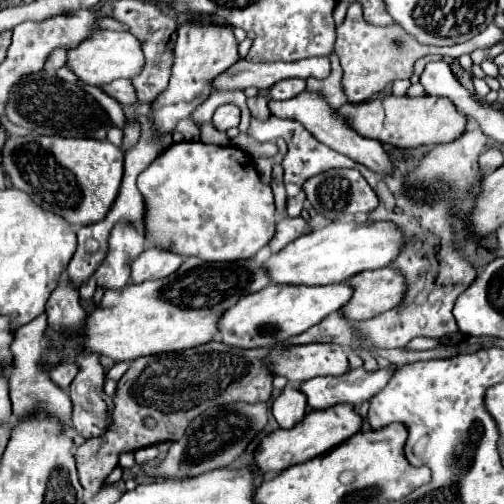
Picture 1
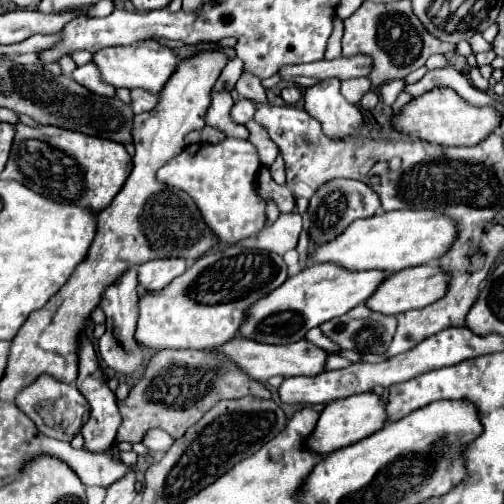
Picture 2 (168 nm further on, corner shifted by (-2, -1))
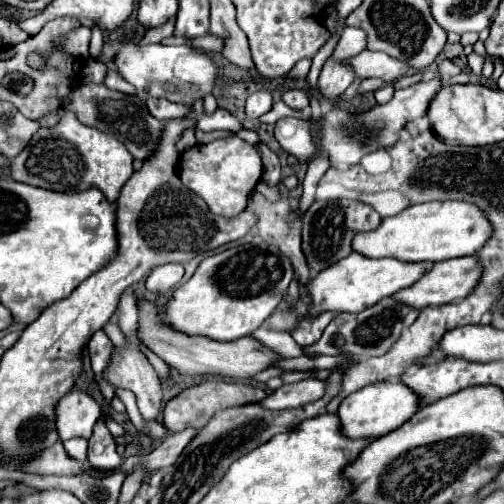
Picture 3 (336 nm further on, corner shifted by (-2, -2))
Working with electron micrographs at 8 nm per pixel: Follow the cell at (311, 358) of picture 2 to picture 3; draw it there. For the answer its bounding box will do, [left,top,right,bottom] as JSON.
[136,299,280,379]

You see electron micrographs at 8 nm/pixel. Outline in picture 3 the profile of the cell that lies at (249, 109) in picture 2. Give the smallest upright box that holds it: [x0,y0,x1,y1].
[246,87,272,119]

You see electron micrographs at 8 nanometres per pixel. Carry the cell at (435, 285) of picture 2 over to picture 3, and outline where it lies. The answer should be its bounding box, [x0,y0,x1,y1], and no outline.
[394,255,484,309]

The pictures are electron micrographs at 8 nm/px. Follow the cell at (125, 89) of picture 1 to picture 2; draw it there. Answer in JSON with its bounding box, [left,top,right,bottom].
[130,90,158,114]

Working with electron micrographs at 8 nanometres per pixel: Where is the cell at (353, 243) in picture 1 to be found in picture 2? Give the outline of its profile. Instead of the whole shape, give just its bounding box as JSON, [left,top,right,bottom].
[310,210,456,272]

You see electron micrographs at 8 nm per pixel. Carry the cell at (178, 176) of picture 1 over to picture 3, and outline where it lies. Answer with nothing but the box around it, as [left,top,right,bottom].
[180,137,262,217]

